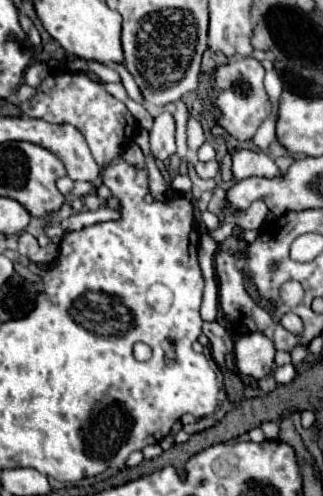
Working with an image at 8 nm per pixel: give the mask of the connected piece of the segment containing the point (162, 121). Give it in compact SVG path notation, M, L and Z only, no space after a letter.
M162 112L154 120L154 128L150 132L150 152L156 160L168 160L172 154L176 154L176 144L174 144L174 118L168 112Z

